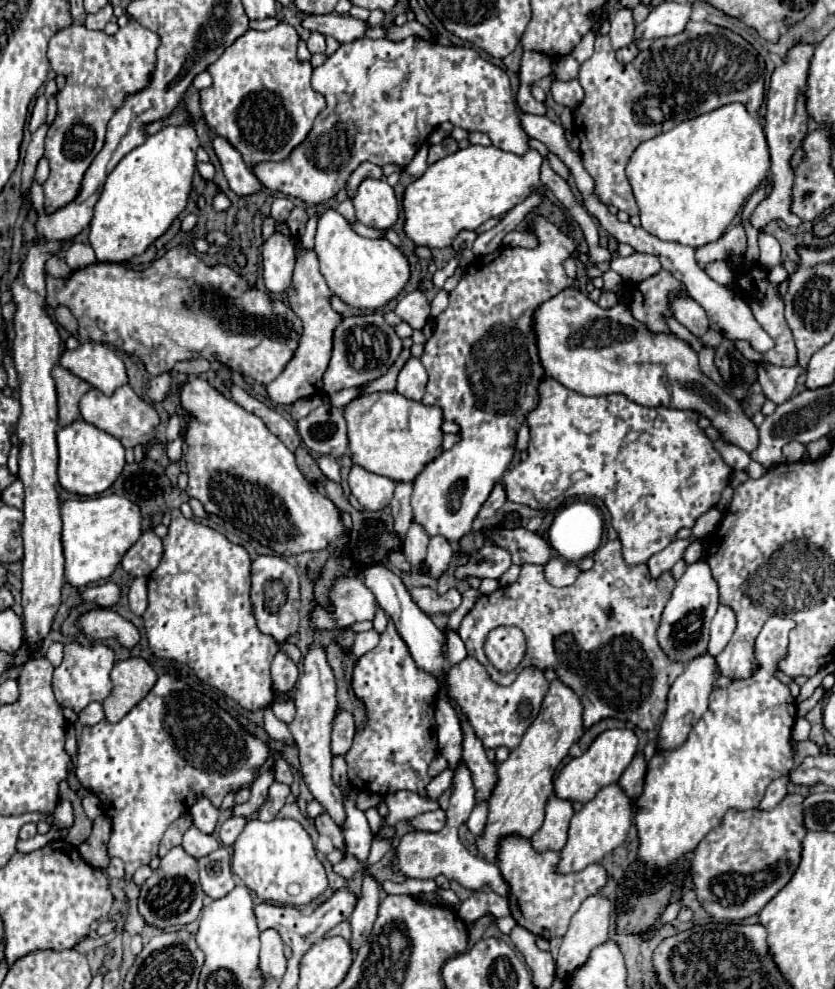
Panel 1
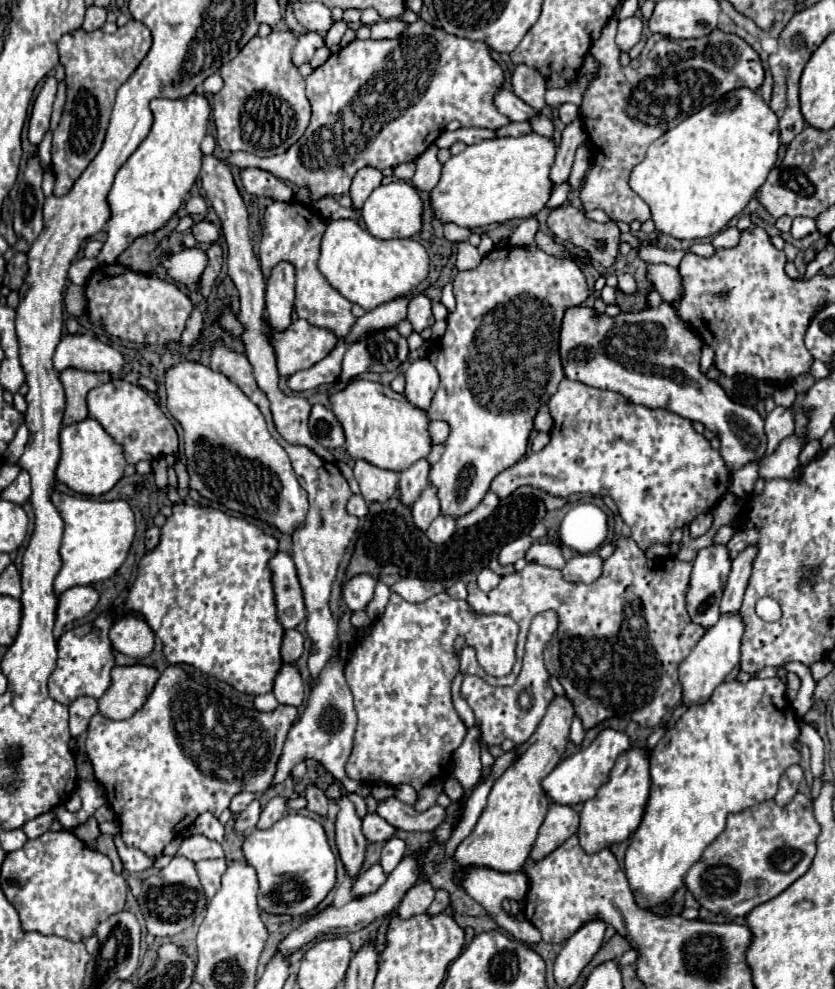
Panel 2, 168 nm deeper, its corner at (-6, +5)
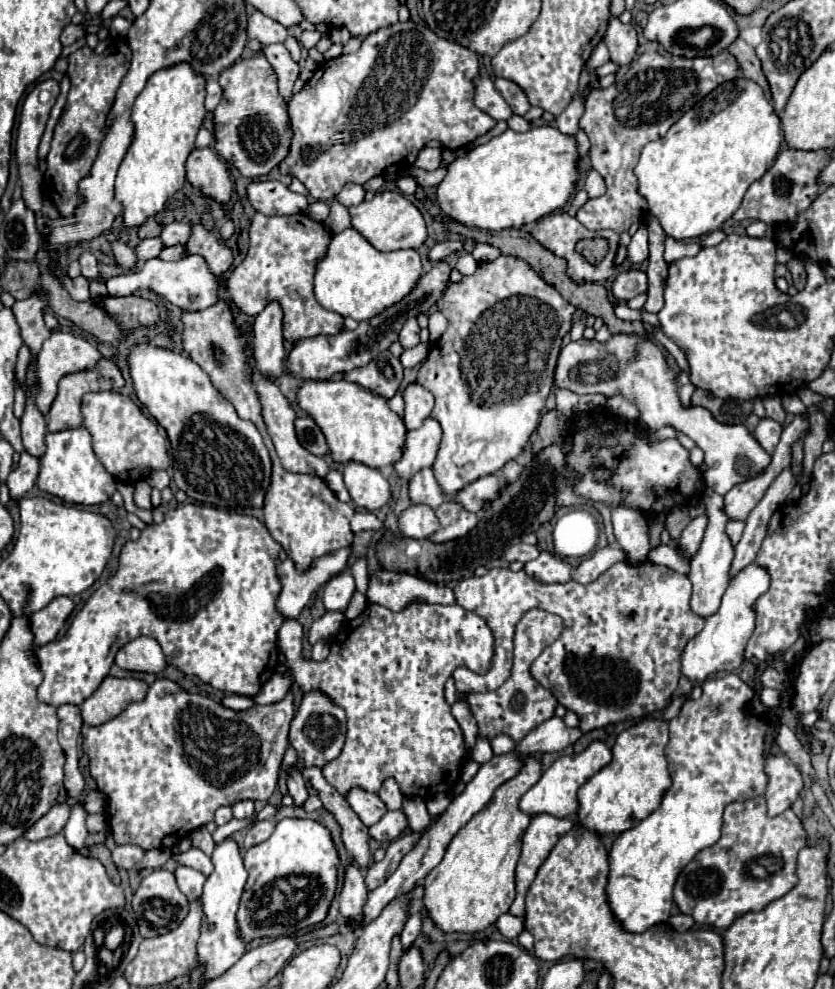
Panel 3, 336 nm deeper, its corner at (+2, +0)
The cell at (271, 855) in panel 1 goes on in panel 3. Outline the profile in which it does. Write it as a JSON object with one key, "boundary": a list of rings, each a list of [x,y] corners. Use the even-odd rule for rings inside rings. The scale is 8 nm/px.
{"boundary":[[[281,819],[267,841],[243,853],[243,861],[245,861],[245,869],[249,871],[249,879],[239,903],[237,925],[239,925],[239,937],[245,943],[255,939],[265,939],[265,937],[291,937],[301,933],[303,929],[321,925],[325,921],[329,905],[337,891],[339,855],[331,831],[323,827],[319,821]]]}

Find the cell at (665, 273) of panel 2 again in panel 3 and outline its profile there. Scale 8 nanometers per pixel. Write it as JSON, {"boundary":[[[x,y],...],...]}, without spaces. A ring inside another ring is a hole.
{"boundary":[[[639,269],[619,273],[611,285],[611,293],[613,293],[615,301],[619,301],[619,303],[627,303],[629,299],[633,299],[645,291],[647,291],[647,275]]]}

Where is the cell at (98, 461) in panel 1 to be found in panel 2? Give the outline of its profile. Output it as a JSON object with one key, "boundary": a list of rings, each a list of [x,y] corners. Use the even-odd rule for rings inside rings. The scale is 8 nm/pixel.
{"boundary":[[[85,418],[77,424],[63,426],[61,430],[61,460],[57,466],[57,480],[71,490],[85,496],[101,496],[109,492],[125,472],[123,446],[115,442],[93,418]]]}

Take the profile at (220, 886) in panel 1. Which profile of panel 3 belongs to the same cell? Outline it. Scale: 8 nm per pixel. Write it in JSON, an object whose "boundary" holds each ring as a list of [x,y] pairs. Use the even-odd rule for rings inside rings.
{"boundary":[[[177,867],[175,871],[175,879],[177,879],[177,885],[179,889],[187,895],[189,901],[201,897],[201,891],[203,891],[203,883],[205,883],[205,877],[201,873],[197,873],[195,869],[189,869],[189,867]]]}

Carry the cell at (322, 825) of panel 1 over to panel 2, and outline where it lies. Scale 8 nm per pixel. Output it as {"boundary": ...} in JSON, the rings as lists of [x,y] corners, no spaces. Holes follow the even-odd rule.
{"boundary":[[[309,786],[307,788],[307,810],[319,814],[319,816],[327,816],[327,806],[329,806],[329,800],[325,796],[325,792],[317,786]]]}

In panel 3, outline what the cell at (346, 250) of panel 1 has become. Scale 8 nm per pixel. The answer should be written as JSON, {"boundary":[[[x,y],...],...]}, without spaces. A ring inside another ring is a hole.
{"boundary":[[[349,227],[333,235],[327,257],[317,265],[315,297],[329,311],[367,321],[407,297],[417,285],[421,271],[421,257],[415,249],[381,253],[359,231]]]}

